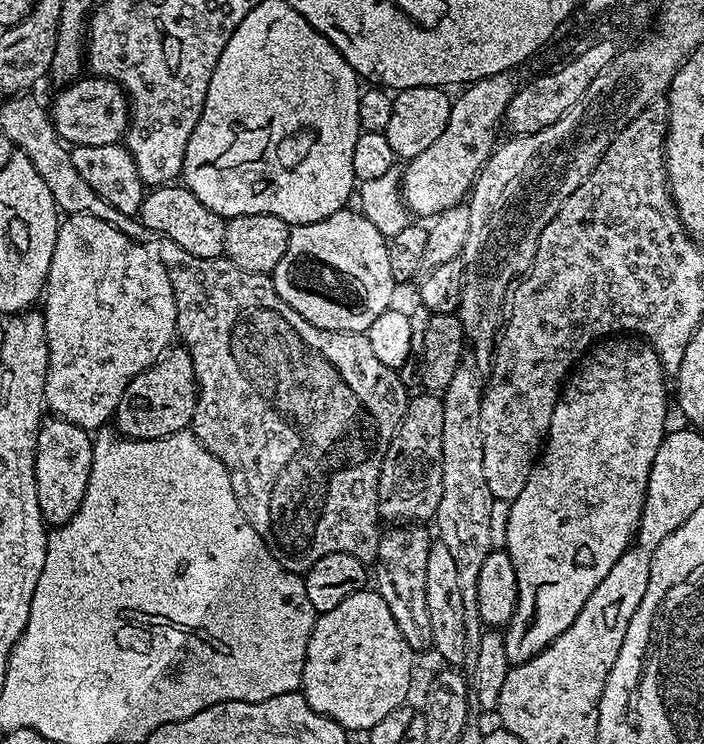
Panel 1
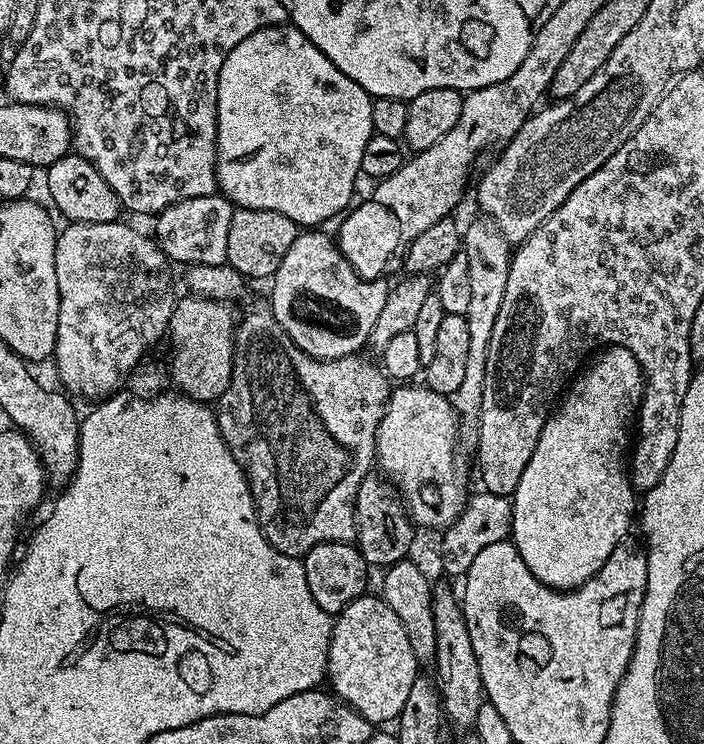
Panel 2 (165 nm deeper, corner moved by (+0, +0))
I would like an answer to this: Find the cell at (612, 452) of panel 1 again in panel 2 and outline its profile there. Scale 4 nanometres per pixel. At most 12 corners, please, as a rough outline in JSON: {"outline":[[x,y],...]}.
{"outline":[[608,346],[542,426],[512,506],[534,578],[585,584],[629,535],[644,373]]}

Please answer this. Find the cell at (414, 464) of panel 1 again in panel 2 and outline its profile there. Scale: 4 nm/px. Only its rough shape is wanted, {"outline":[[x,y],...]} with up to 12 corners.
{"outline":[[369,474],[355,545],[380,570],[409,555],[414,525],[396,485]]}

